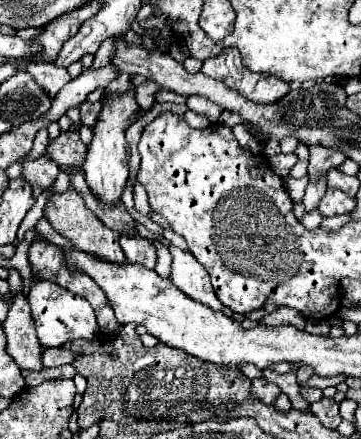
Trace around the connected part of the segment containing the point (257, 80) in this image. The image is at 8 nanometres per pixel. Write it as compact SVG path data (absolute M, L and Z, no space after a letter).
M225 48L219 56L203 62L203 74L221 80L231 90L237 90L251 102L275 102L275 98L287 94L289 84L265 74L247 70L241 62L241 54L235 48Z

